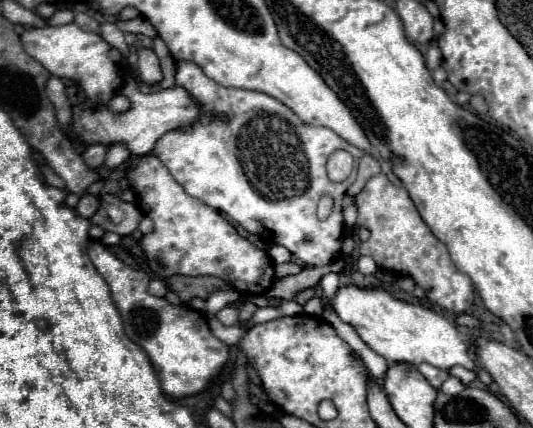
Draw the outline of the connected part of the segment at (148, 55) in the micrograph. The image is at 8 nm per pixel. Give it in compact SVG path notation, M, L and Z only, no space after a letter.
M142 47L142 49L136 51L136 55L138 55L138 63L136 65L138 65L138 73L140 73L142 81L146 85L158 83L162 79L162 73L160 73L160 61L158 61L156 53L152 49Z

